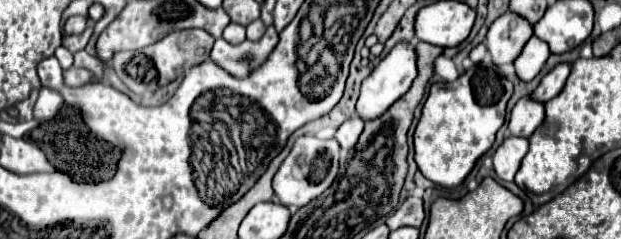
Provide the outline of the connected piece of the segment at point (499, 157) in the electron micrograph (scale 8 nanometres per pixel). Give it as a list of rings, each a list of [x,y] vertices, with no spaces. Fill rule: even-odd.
[[[507,137],[495,151],[493,155],[493,169],[499,179],[503,181],[513,181],[525,153],[529,149],[529,139],[525,137]]]

